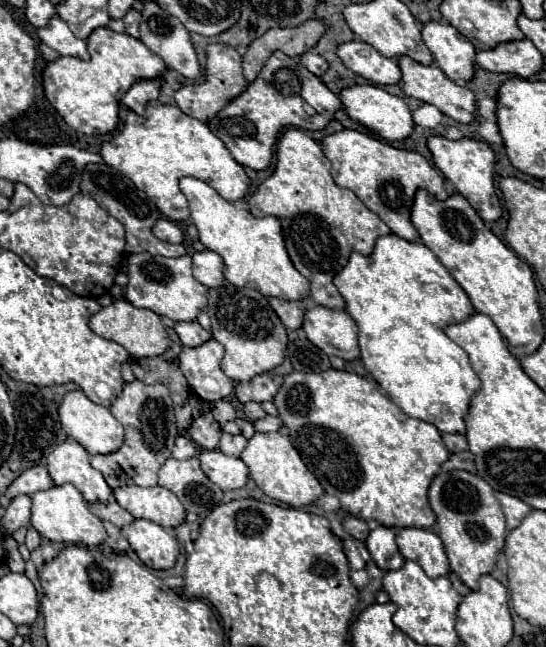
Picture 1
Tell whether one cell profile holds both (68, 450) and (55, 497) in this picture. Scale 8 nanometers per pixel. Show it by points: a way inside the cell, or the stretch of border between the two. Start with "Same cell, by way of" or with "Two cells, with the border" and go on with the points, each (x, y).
Two cells, with the border (54, 486), (73, 485), (73, 487), (79, 490), (83, 499), (88, 501), (88, 504)

